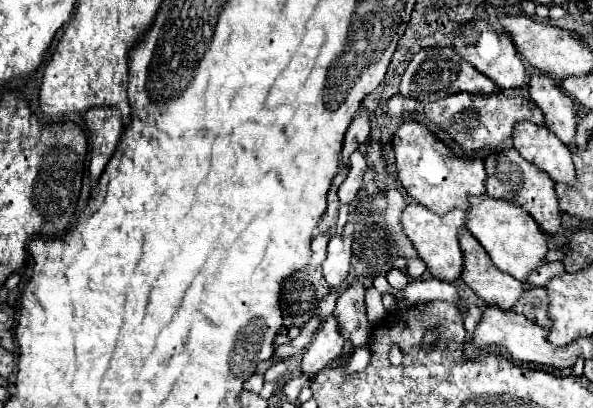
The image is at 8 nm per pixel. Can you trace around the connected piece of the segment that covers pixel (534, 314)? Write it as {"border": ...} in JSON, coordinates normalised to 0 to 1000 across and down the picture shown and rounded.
{"border":[[[916,701],[889,706],[865,760],[889,775],[892,784],[902,784],[906,794],[933,799],[933,784],[926,775],[926,725],[922,725],[922,706]]]}

